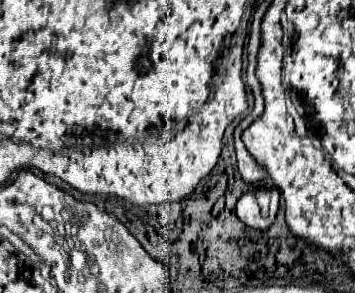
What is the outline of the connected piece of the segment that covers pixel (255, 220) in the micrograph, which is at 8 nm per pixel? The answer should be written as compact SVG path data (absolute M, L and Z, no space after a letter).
M271 189L271 203L269 203L267 209L261 209L261 205L257 203L255 193L249 191L237 203L237 217L251 229L267 231L275 221L277 209L279 209L279 193L277 193L277 189Z

